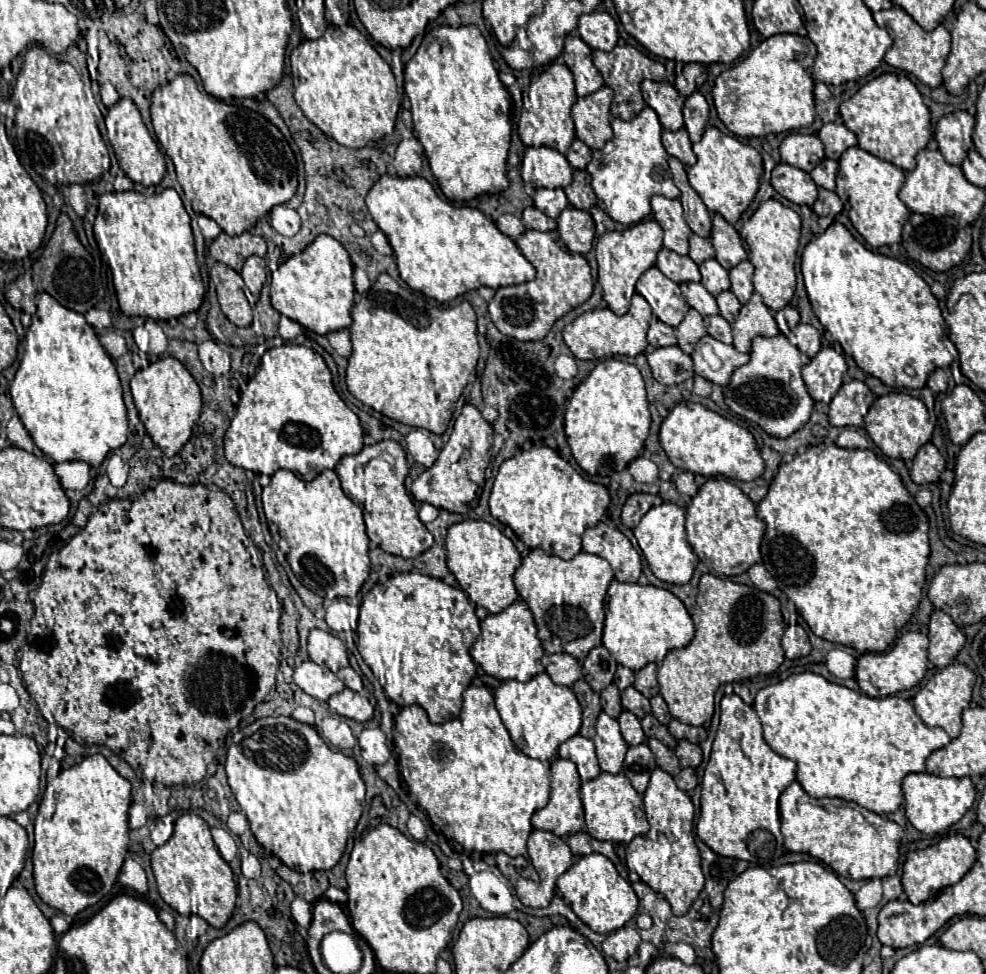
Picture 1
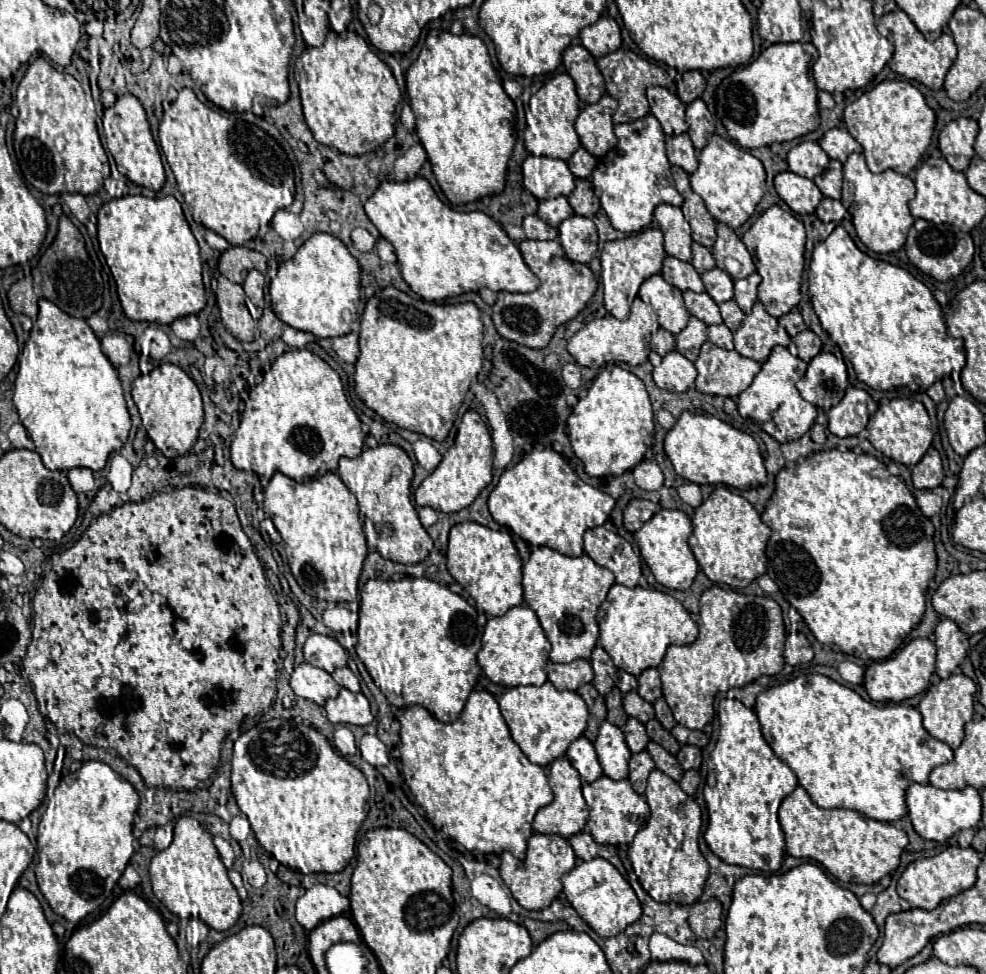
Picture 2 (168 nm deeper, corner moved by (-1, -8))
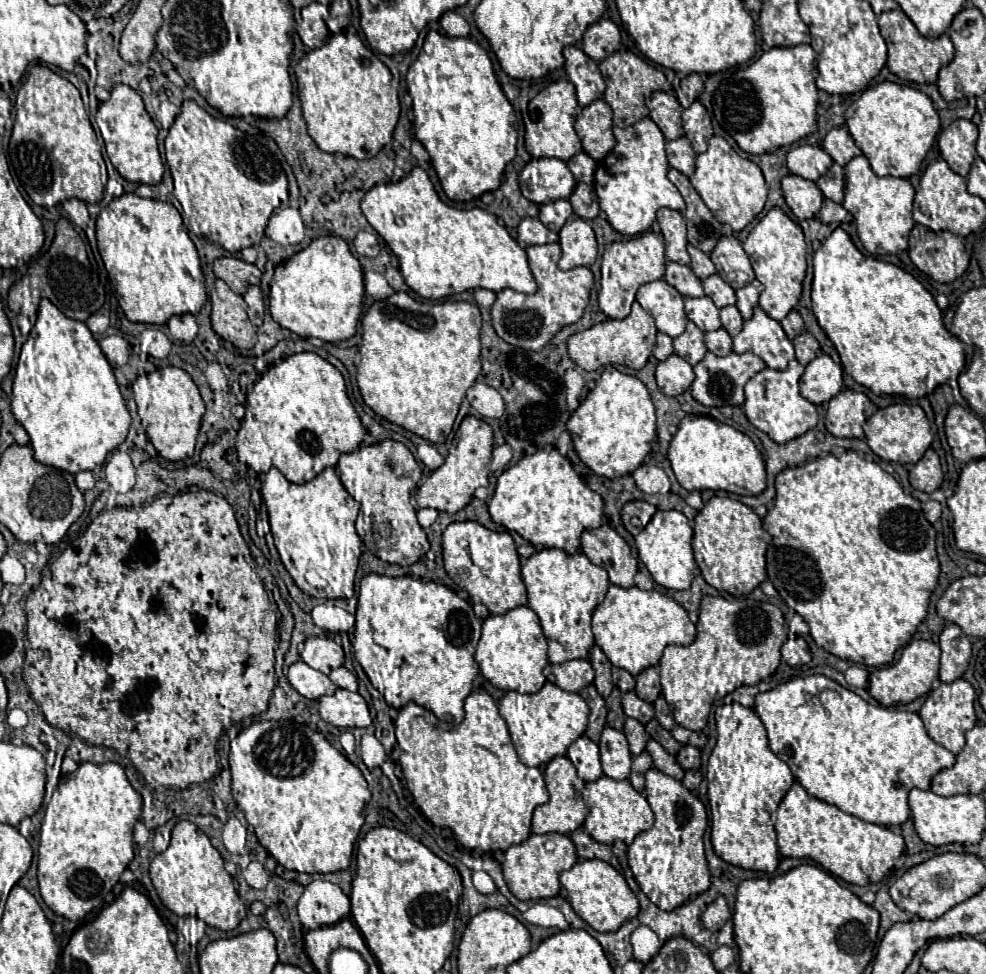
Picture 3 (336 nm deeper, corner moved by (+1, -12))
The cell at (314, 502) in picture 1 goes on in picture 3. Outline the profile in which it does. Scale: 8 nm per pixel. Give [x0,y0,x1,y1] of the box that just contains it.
[260,468,362,598]

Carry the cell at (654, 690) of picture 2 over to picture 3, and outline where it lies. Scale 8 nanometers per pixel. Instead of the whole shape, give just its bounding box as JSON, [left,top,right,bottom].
[636,668,660,702]

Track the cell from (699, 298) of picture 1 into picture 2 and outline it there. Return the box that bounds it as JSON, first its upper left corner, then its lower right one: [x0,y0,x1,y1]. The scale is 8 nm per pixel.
[684,292,722,324]

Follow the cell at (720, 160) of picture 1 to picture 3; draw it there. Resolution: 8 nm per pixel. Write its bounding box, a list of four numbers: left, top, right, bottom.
[690,136,768,230]

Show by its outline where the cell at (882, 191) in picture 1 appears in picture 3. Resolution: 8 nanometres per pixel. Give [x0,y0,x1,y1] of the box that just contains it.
[842,156,914,254]

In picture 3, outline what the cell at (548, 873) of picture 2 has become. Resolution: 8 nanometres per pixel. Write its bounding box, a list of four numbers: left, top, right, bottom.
[504,834,578,900]

